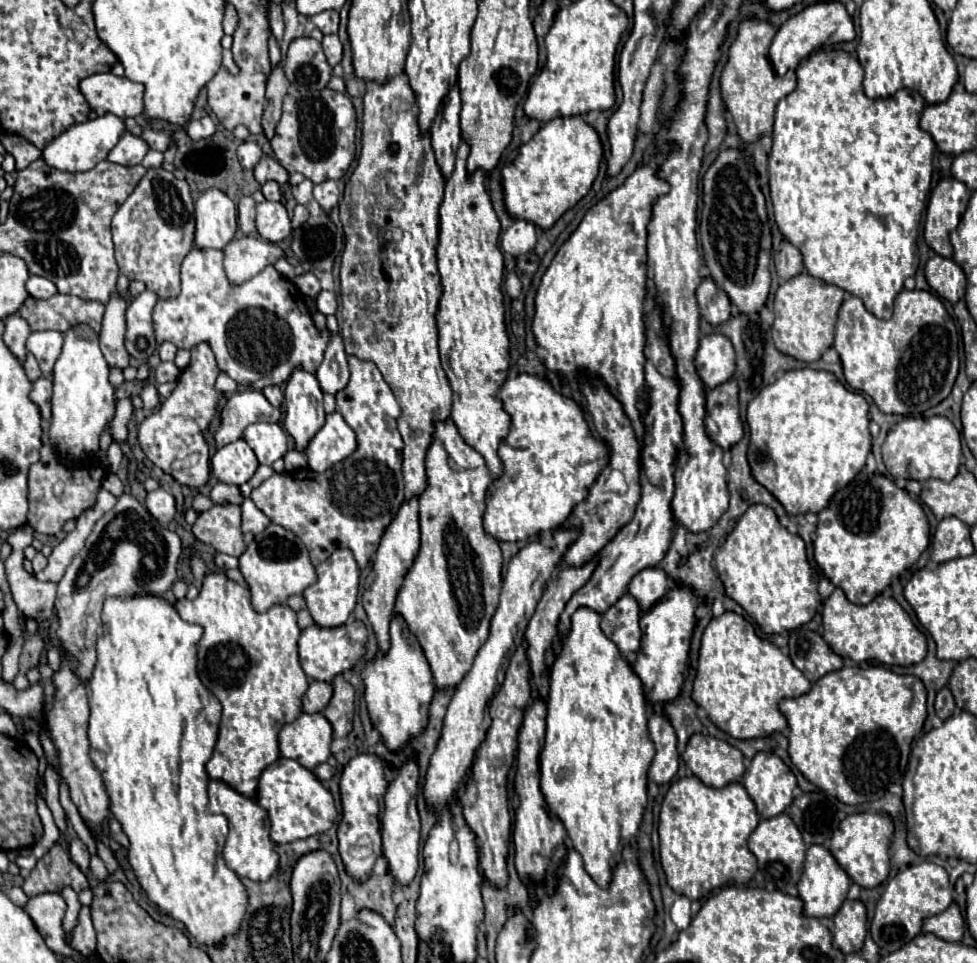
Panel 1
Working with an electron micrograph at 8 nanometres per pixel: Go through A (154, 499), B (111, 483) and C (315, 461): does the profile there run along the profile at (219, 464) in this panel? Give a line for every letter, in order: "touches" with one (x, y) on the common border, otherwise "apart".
A: apart
B: apart
C: apart

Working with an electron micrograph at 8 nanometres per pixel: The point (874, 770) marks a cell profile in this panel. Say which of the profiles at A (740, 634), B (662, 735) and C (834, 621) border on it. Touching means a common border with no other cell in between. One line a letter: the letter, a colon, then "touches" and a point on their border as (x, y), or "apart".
A: touches (790, 697)
B: apart
C: touches (874, 663)

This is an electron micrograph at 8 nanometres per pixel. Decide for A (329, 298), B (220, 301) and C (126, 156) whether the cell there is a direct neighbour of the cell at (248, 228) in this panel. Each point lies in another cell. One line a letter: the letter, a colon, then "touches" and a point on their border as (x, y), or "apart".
A: apart
B: apart
C: apart

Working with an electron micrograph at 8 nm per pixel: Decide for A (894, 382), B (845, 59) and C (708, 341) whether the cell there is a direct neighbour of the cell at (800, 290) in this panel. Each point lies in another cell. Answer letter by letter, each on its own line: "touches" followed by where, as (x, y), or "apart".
A: touches (837, 319)
B: touches (826, 281)
C: apart

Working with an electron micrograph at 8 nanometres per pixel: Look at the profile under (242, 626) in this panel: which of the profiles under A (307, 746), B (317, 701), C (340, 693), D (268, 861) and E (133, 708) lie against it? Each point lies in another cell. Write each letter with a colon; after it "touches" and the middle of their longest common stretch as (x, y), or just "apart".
A: touches (279, 731)
B: touches (303, 695)
C: apart
D: touches (232, 788)
E: touches (202, 684)

